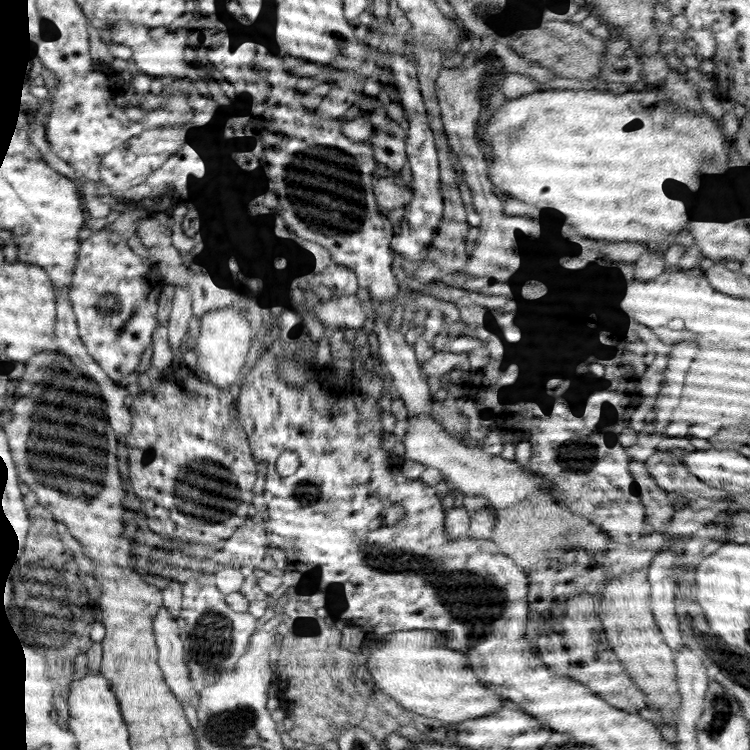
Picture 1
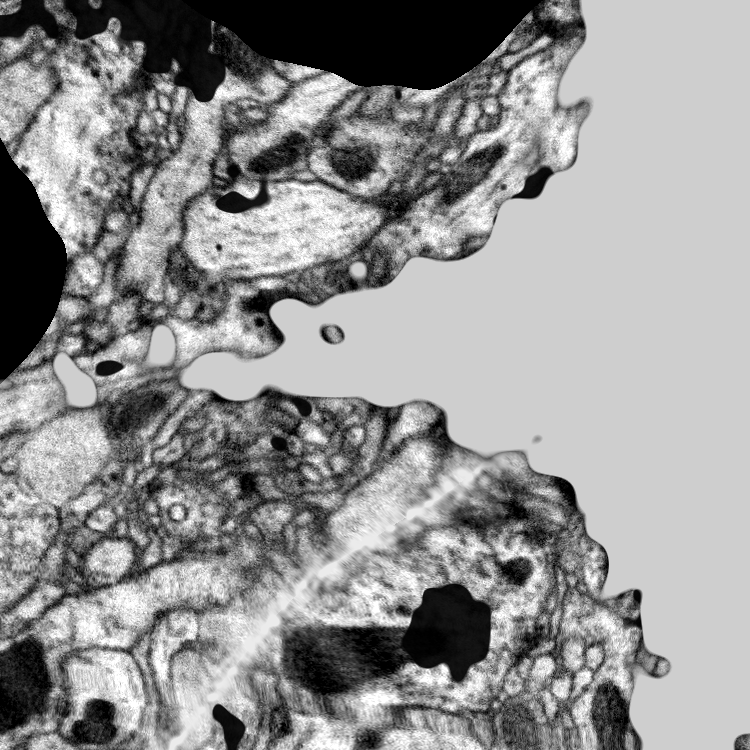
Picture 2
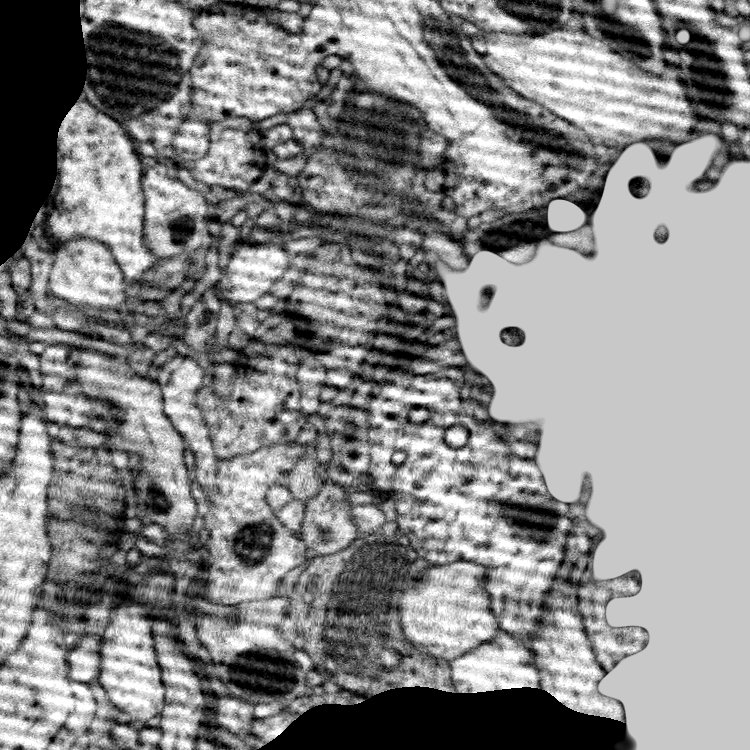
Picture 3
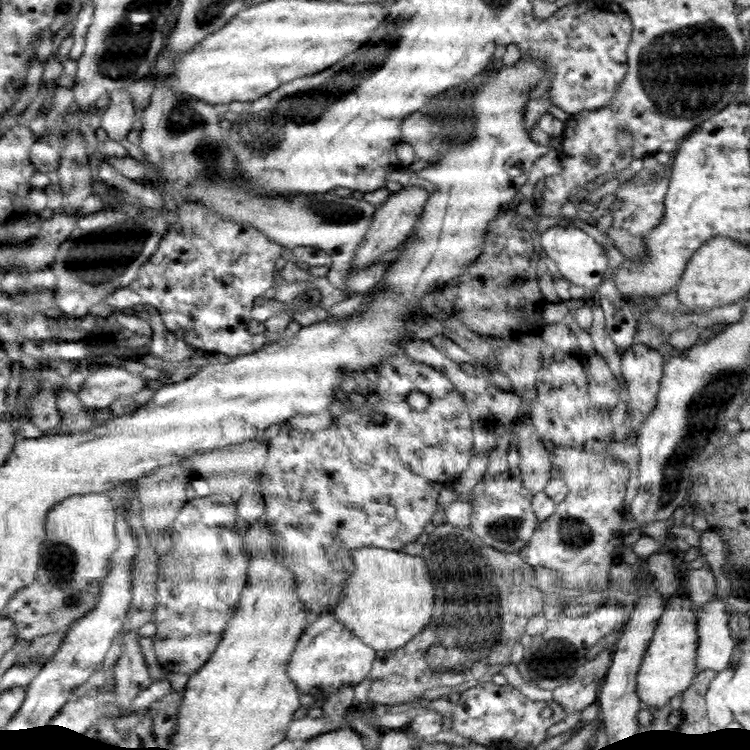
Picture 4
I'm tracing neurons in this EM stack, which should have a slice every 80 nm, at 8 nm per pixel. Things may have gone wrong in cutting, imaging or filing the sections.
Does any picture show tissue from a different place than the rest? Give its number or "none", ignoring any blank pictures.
none

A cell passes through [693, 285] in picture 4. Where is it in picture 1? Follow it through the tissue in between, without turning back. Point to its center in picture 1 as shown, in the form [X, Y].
[21, 305]

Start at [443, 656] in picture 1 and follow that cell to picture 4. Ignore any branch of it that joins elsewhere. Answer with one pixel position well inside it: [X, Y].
[388, 603]

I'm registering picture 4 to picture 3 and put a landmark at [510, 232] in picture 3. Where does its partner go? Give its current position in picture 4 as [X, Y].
[319, 206]

